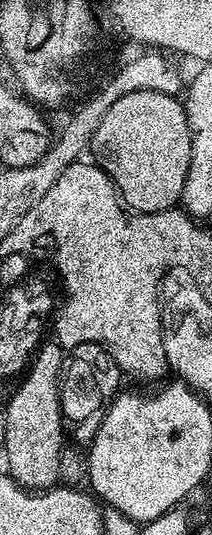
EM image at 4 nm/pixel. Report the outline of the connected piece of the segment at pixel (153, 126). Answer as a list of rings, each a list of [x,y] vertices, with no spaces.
[[[142,90],[121,96],[121,100],[117,100],[109,112],[105,112],[101,124],[97,124],[97,132],[91,138],[89,150],[95,153],[94,161],[111,178],[128,210],[137,214],[156,214],[180,205],[191,171],[191,125],[184,103],[176,95]]]

